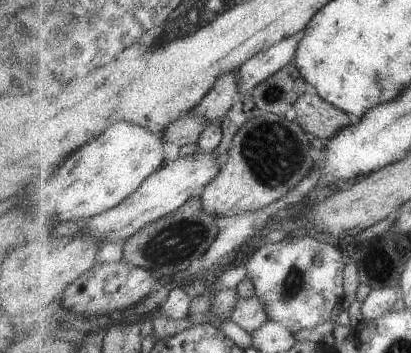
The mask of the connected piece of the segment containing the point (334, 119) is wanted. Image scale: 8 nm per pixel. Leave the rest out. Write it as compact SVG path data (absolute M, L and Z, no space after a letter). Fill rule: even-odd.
M317 92L304 93L293 106L296 122L310 135L326 142L341 128L348 126L352 118L346 111L325 101Z

